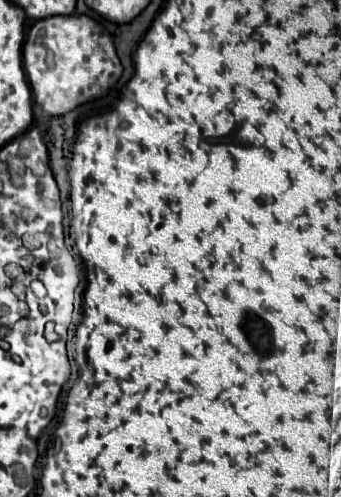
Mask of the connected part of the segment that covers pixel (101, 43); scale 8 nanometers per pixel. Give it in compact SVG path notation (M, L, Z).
M51 16L37 20L23 46L23 68L35 96L33 100L47 118L65 116L77 106L105 96L123 72L111 36L89 16Z

